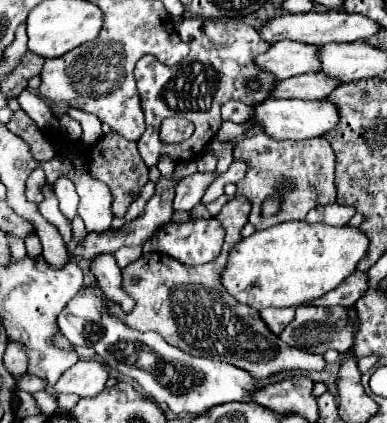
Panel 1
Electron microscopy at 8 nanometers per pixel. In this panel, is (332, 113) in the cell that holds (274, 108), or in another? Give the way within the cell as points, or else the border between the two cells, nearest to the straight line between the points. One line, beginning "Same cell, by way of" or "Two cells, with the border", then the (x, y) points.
Same cell, by way of (303, 115)

